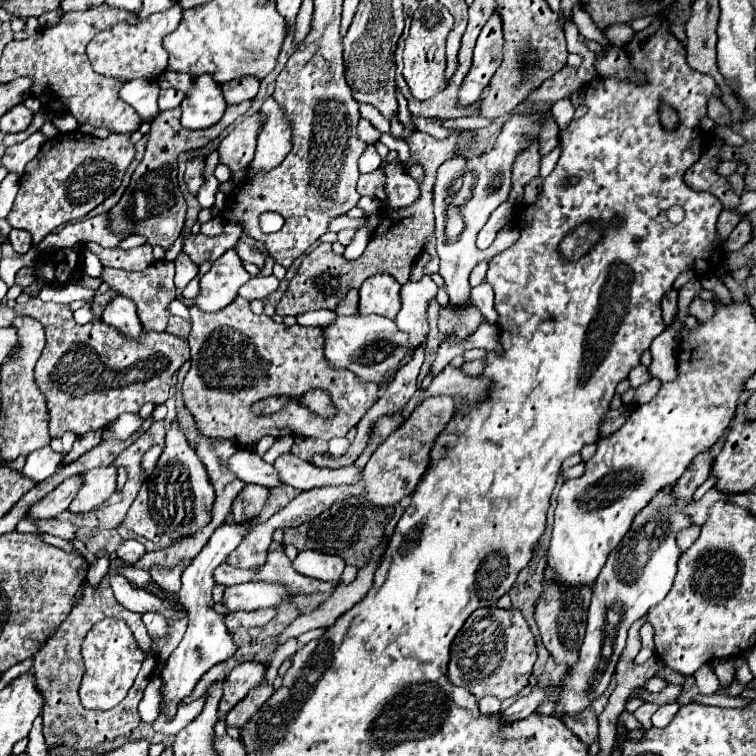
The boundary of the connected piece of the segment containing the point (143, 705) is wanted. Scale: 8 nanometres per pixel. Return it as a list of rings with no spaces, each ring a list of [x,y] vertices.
[[[166,662],[160,664],[160,670],[156,672],[156,676],[152,677],[152,682],[149,682],[143,693],[143,698],[138,704],[138,712],[142,716],[144,722],[154,722],[156,716],[160,713],[160,704],[162,704],[162,695],[160,693],[160,687],[162,680],[160,678],[160,672],[166,668]]]

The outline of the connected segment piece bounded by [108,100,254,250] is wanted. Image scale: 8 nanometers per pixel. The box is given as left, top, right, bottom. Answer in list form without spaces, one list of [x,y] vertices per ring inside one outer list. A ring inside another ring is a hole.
[[[254,100],[230,104],[226,108],[226,114],[220,120],[220,124],[214,124],[214,126],[204,128],[204,130],[182,128],[180,126],[180,108],[160,112],[150,124],[148,144],[146,144],[146,152],[144,152],[142,162],[134,170],[130,184],[128,184],[126,192],[122,194],[120,202],[108,210],[108,216],[112,216],[112,228],[116,228],[116,232],[128,232],[128,228],[132,228],[132,232],[144,236],[150,246],[162,246],[164,250],[172,248],[172,244],[178,240],[178,236],[182,232],[184,216],[186,216],[186,202],[182,198],[182,192],[180,192],[178,180],[176,180],[178,154],[206,146],[226,126],[230,126],[236,118],[244,116],[252,108],[252,104],[254,104]]]

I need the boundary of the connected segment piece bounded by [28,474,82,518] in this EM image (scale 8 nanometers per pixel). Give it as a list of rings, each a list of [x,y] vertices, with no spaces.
[[[68,476],[64,484],[58,484],[48,496],[44,496],[38,504],[34,504],[28,512],[32,518],[54,518],[56,514],[64,512],[68,504],[72,502],[72,496],[76,496],[76,490],[80,490],[80,476]]]

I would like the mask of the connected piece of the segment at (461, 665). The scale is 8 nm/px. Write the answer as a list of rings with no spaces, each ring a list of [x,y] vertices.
[[[478,608],[452,642],[448,678],[454,686],[464,686],[476,698],[496,696],[506,700],[528,684],[536,659],[535,639],[520,610]]]

